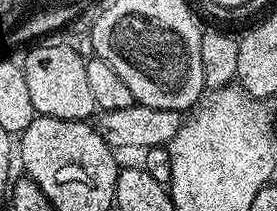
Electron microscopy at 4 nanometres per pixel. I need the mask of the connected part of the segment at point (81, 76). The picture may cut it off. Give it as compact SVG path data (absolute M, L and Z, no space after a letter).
M41 42L25 59L22 66L26 73L27 88L36 115L58 117L59 119L91 120L92 114L97 114L93 90L86 78L86 59L80 56L72 47L64 43Z

